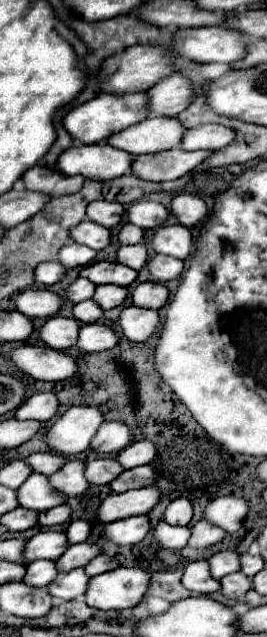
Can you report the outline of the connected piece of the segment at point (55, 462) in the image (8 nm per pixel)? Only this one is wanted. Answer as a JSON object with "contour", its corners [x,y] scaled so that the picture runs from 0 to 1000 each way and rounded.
{"contour":[[[169,708],[169,711],[124,711],[124,714],[109,714],[94,724],[101,724],[101,730],[124,739],[184,749],[184,746],[199,746],[206,739],[221,739],[236,733],[243,717],[228,717],[213,711],[191,711],[191,708]]]}

